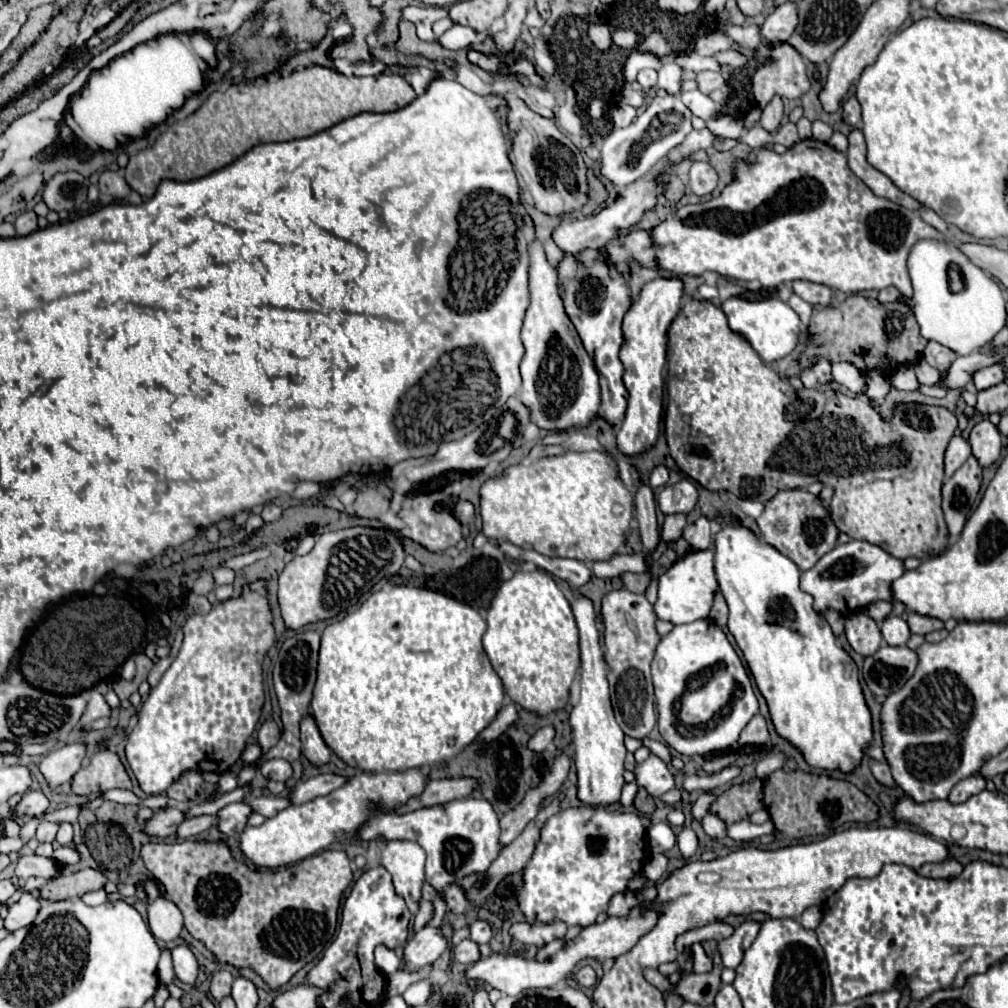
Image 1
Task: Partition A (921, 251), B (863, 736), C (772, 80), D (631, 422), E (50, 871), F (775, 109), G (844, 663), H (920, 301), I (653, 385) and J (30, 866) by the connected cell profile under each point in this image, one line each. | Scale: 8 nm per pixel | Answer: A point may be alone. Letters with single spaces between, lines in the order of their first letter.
A H
B G
C
D I
E J
F

